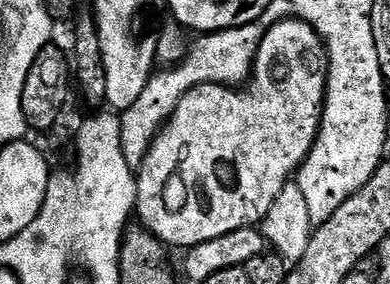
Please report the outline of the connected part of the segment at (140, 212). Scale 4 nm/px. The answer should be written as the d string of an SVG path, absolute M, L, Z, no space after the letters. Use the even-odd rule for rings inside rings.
M286 18L266 32L252 63L251 75L243 88L229 88L211 82L188 90L160 129L148 155L136 174L135 217L155 238L169 247L191 248L218 240L226 232L234 232L259 223L279 193L299 171L312 151L320 119L324 112L324 91L328 89L328 49L310 24L298 18ZM240 158L240 202L228 202L224 182L216 175L220 162L236 162Z

